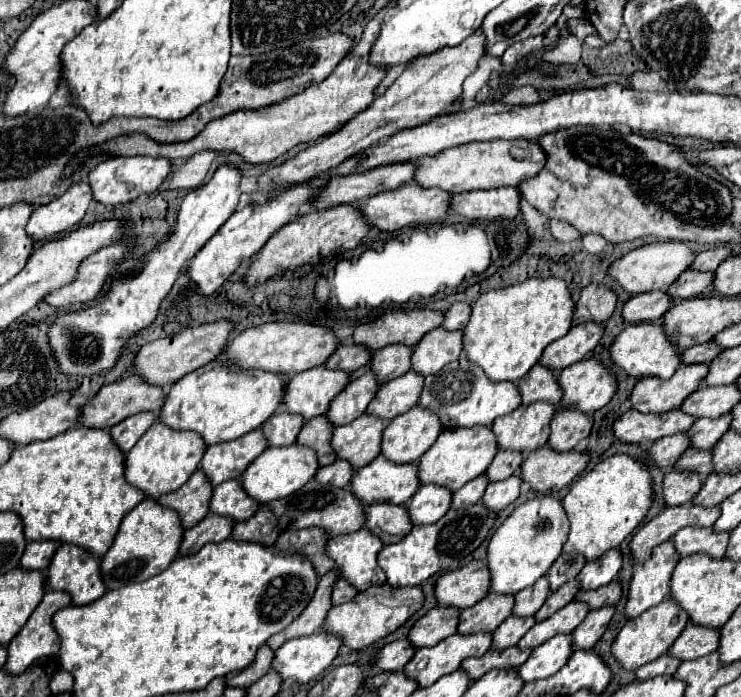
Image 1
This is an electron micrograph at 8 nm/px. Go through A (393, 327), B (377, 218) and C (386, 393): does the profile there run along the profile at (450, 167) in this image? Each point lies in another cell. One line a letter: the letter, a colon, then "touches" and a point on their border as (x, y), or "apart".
A: apart
B: touches (432, 187)
C: apart

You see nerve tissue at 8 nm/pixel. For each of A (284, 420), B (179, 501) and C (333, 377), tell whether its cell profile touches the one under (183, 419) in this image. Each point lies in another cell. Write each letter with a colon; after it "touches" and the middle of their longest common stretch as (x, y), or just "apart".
A: touches (268, 417)
B: apart
C: touches (282, 392)

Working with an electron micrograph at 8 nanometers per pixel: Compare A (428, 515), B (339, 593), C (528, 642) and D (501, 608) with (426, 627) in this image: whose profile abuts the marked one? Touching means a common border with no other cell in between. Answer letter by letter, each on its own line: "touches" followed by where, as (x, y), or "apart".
A: apart
B: apart
C: apart
D: touches (457, 622)

